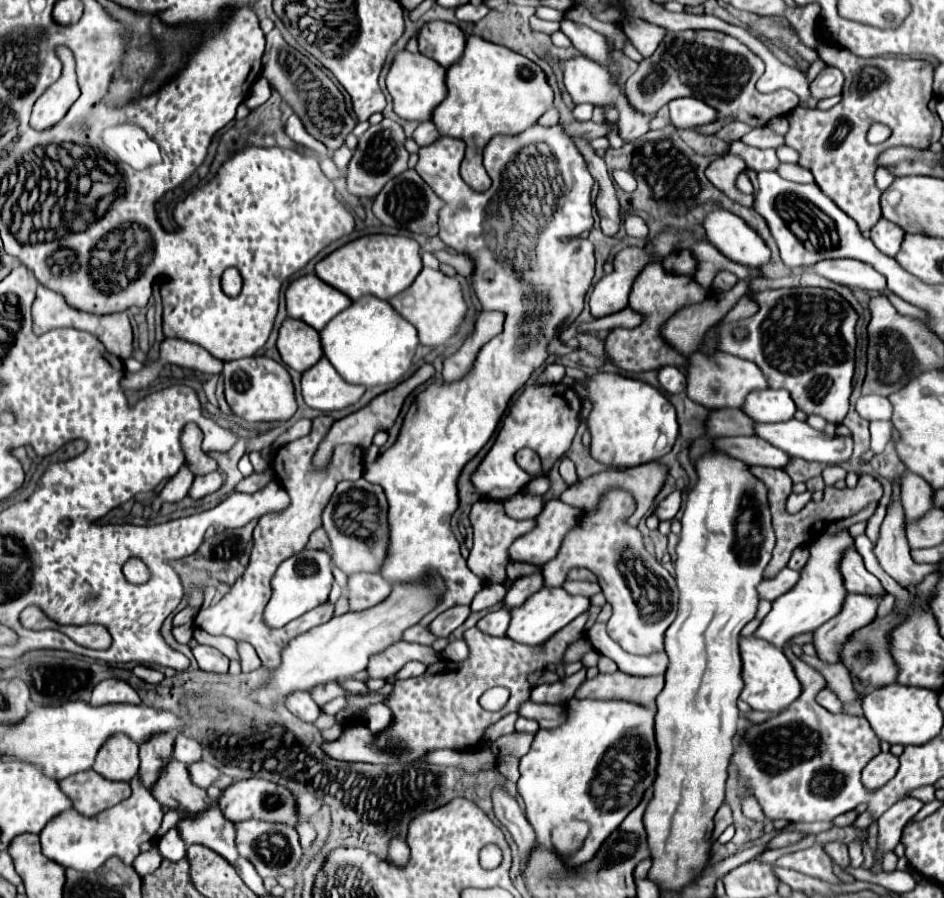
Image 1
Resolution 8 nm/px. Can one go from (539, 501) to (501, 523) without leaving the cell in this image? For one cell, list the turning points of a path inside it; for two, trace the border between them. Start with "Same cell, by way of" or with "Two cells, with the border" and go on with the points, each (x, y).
Two cells, with the border (503, 502), (504, 511), (506, 512), (506, 515), (508, 515), (508, 517), (511, 517), (512, 519), (524, 520), (536, 518)

